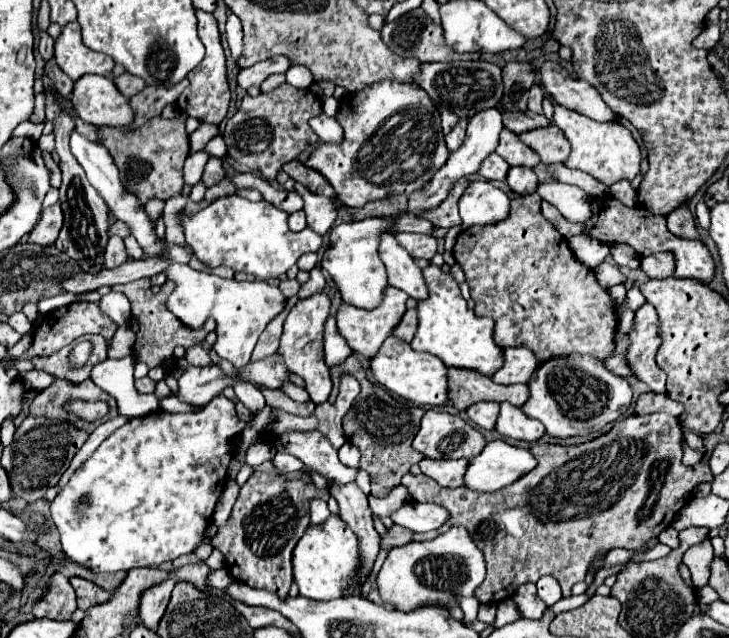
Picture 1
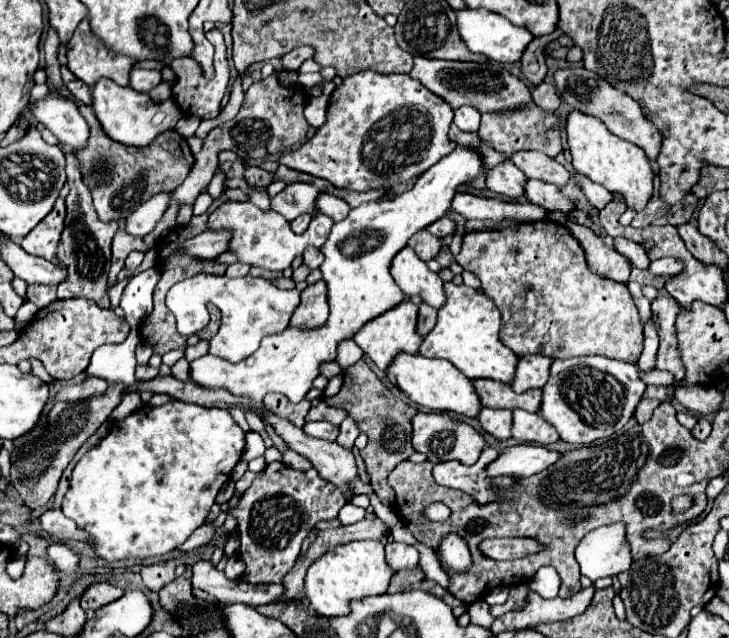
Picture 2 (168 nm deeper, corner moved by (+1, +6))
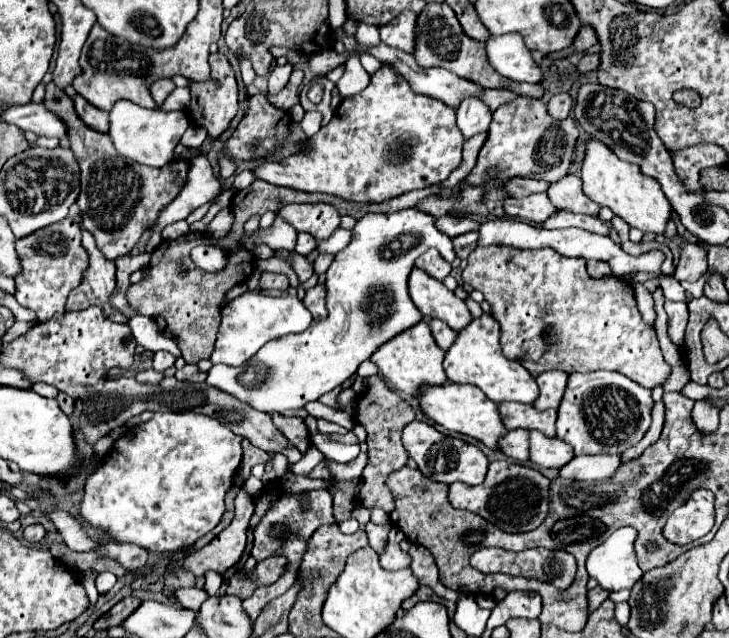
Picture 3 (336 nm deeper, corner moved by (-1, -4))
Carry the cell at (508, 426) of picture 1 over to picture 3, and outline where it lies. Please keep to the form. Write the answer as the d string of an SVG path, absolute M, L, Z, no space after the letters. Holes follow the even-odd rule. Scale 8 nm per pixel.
M531 431L531 461L535 465L561 471L573 457L575 457L575 451L569 443L563 443L557 437L547 439L539 431Z

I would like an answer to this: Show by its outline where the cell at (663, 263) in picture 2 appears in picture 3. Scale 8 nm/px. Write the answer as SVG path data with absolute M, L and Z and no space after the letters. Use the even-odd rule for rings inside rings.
M685 243L681 247L679 265L675 269L677 281L697 281L707 271L707 247L699 243Z

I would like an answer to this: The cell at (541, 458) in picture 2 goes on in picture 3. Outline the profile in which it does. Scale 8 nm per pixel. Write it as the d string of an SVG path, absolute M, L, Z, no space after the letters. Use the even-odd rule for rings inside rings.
M577 455L559 475L575 481L605 481L617 473L619 465L619 455Z

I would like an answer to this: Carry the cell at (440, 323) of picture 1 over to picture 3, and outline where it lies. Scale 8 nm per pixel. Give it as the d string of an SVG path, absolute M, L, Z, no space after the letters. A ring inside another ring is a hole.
M483 313L479 319L473 319L467 325L467 329L459 331L453 347L449 347L445 355L443 367L447 371L447 377L453 383L467 383L483 389L483 393L495 403L517 401L531 405L539 397L539 387L535 383L535 377L519 361L507 359L503 355L499 337L501 337L499 323L489 313Z

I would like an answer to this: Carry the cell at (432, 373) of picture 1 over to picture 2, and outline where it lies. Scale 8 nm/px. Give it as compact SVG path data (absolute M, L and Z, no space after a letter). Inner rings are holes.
M403 351L403 353L397 353L397 357L393 357L391 365L387 367L387 379L395 387L399 387L413 403L419 403L433 411L455 411L461 415L477 417L477 413L481 409L479 397L473 391L471 381L465 379L463 373L457 373L457 369L453 369L453 365L449 365L449 361L427 359L427 357L409 355Z

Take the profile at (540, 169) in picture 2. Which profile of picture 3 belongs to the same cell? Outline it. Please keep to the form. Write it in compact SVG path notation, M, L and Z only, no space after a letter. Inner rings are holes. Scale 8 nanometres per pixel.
M565 175L563 181L551 183L547 195L557 209L565 209L571 213L581 213L581 215L591 215L591 217L599 215L599 205L591 203L591 199L587 199L583 195L581 179L577 175Z

